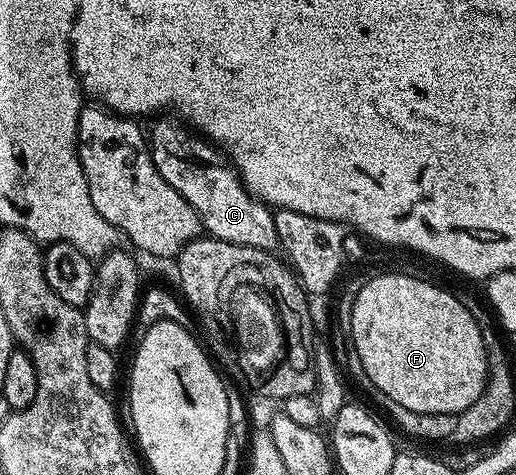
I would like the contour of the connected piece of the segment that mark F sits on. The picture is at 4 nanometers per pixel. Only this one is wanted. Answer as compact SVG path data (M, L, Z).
M382 273L374 275L370 282L365 283L360 290L360 295L356 298L356 303L352 308L351 329L348 337L354 340L354 349L358 352L358 361L362 364L362 369L366 372L366 377L375 385L378 393L388 395L388 399L396 399L400 407L408 407L408 411L420 411L421 413L462 413L466 408L472 407L477 397L480 396L486 386L486 353L484 341L481 339L480 327L477 326L476 319L473 318L472 311L468 306L460 303L456 295L449 288L441 289L438 285L433 285L430 281L421 281L418 277L409 277L406 273Z

